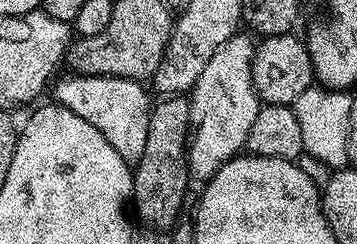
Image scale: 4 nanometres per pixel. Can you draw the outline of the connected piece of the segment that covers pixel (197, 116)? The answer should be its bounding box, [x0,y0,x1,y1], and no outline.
[186,35,260,183]

